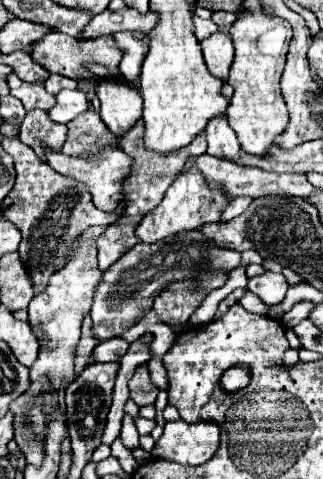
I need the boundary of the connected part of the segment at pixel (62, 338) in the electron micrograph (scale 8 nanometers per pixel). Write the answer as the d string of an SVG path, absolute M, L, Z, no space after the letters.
M90 227L82 233L80 247L74 255L74 259L60 271L56 271L50 277L50 283L42 295L36 295L28 305L28 321L32 327L40 327L40 331L48 337L50 351L40 351L38 361L30 369L30 379L34 381L40 375L46 375L50 379L50 385L54 391L60 387L62 379L74 379L74 347L80 339L80 325L90 311L90 303L94 297L94 291L102 279L102 271L98 269L96 261L96 239L102 235L106 227Z

